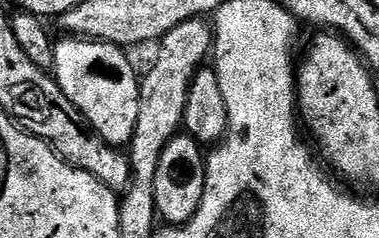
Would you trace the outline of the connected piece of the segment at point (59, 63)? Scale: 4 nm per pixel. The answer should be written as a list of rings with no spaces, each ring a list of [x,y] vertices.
[[[62,39],[54,47],[52,76],[60,91],[68,95],[68,103],[88,119],[88,123],[115,147],[129,146],[136,131],[136,119],[140,115],[139,74],[134,74],[134,65],[125,57],[123,50],[106,41],[89,39]]]

